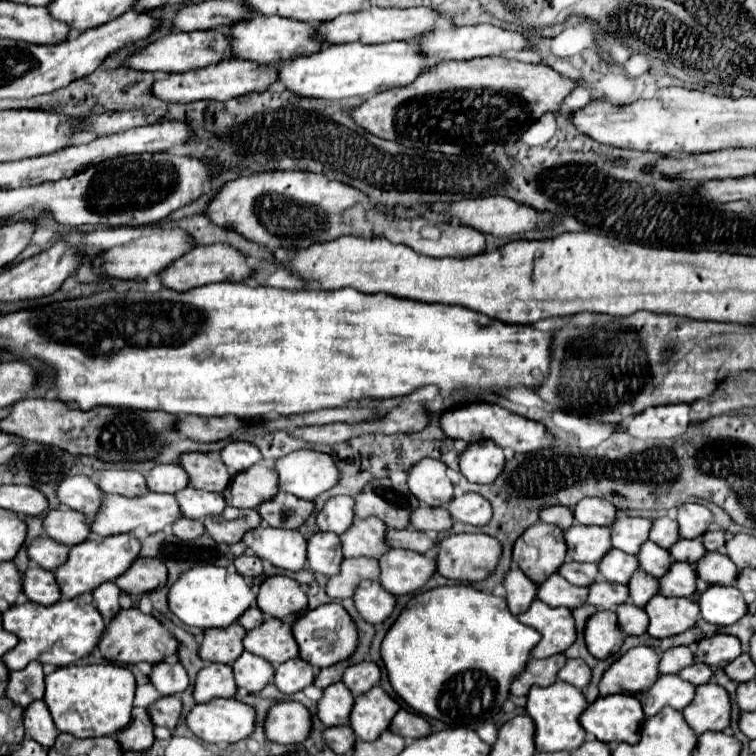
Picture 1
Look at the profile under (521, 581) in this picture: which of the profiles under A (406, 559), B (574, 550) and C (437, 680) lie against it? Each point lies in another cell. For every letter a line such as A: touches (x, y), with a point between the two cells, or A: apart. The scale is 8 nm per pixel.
A: apart
B: apart
C: touches (507, 608)

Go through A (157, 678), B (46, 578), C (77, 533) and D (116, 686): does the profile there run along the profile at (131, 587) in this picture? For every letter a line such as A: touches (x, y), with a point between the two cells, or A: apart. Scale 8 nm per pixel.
A: apart
B: apart
C: apart
D: apart

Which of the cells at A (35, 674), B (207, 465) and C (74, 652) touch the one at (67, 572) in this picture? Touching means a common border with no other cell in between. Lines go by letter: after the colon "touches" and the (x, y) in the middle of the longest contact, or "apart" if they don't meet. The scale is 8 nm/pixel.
A: apart
B: apart
C: touches (75, 596)

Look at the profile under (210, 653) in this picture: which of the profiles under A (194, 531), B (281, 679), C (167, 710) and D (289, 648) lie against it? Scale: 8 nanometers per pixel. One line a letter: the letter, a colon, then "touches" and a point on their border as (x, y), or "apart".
A: apart
B: apart
C: apart
D: touches (242, 640)

